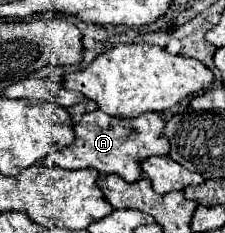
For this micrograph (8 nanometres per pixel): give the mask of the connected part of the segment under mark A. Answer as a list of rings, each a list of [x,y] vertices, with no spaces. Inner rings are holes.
[[[96,109],[92,113],[84,113],[82,119],[74,125],[76,139],[72,145],[52,153],[46,157],[46,165],[64,167],[64,169],[84,169],[94,167],[100,173],[116,173],[124,181],[140,181],[142,179],[142,161],[154,155],[168,155],[170,141],[164,137],[166,119],[160,113],[146,113],[138,117],[112,117],[104,111]]]

